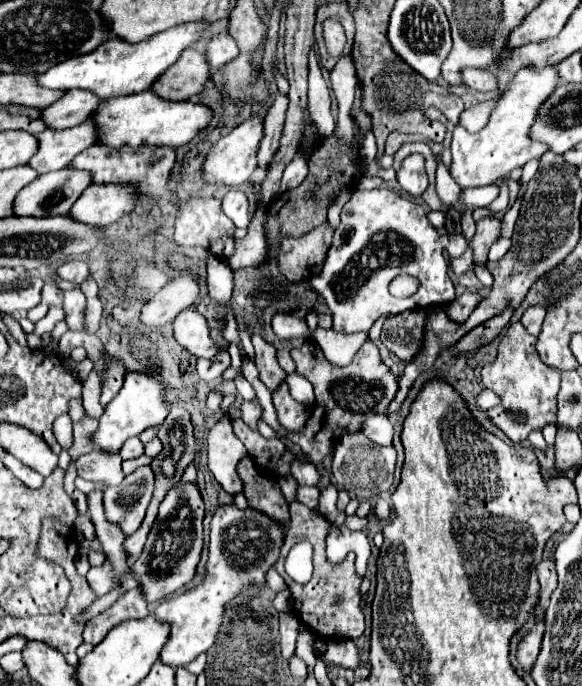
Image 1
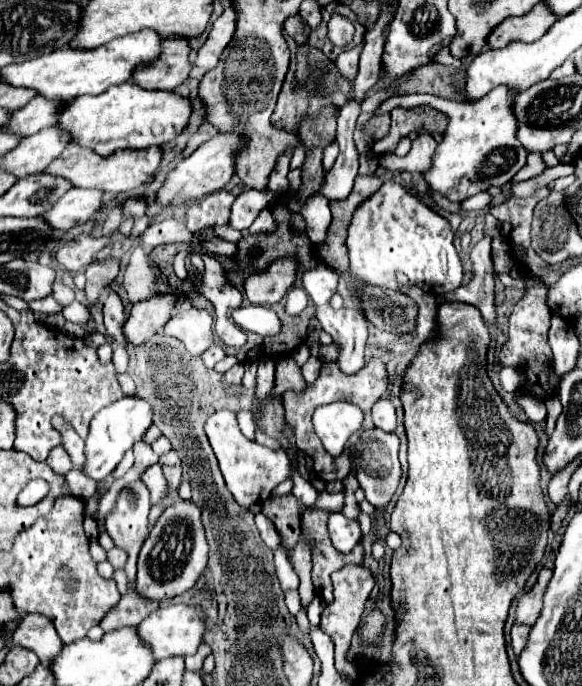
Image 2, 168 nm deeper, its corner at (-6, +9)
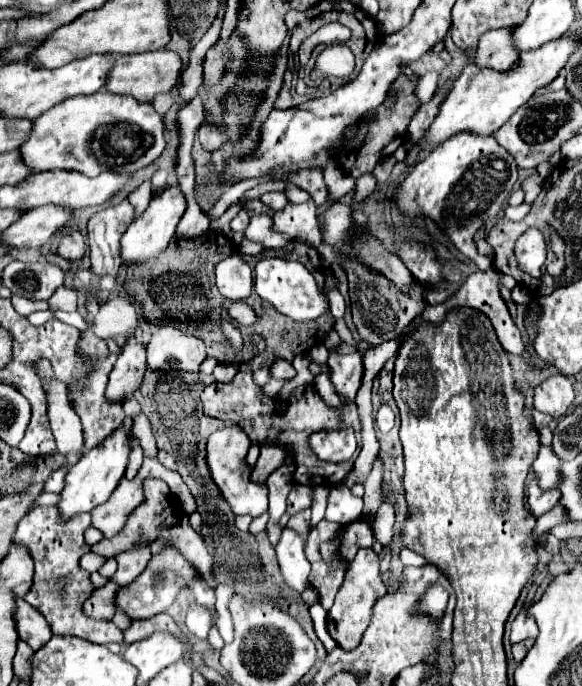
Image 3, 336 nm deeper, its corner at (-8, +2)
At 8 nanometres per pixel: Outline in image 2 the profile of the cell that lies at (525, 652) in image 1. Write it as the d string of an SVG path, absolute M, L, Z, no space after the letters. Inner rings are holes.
M518 624L518 626L512 626L512 648L514 652L520 656L522 648L526 646L528 642L528 634L530 634L530 626L526 624Z

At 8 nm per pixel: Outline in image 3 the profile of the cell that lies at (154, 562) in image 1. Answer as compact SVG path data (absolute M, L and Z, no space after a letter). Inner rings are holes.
M164 547L158 555L154 555L148 563L148 567L144 569L144 573L134 581L130 583L128 587L122 587L118 593L116 593L116 605L134 621L134 619L146 619L146 617L152 617L152 615L158 615L162 611L166 611L176 595L188 587L188 581L194 579L198 575L198 571L176 551L176 549L170 549L170 547Z

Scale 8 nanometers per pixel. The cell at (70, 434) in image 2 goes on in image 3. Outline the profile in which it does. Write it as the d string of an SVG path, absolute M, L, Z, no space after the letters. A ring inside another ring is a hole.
M36 361L36 371L44 381L46 401L48 401L48 421L56 437L60 453L80 451L84 447L82 423L76 411L70 407L66 397L66 385L54 377L50 361Z

